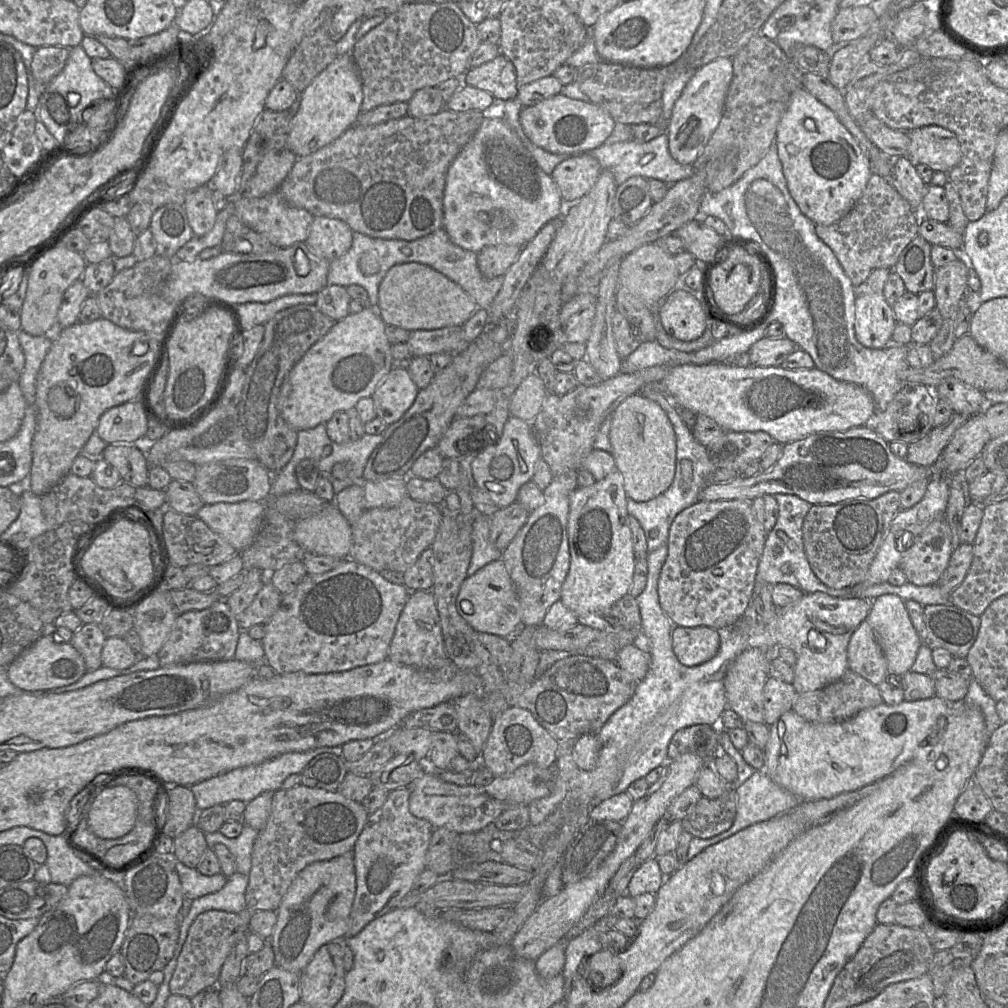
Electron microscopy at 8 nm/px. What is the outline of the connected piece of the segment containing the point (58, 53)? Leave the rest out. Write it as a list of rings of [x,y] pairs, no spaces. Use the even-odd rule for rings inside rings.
[[[64,46],[38,47],[32,59],[32,74],[41,86],[41,94],[47,84],[63,69],[68,57],[69,48]]]

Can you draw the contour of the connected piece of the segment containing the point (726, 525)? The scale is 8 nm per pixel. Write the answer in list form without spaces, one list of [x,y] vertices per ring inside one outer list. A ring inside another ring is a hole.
[[[698,501],[680,512],[669,530],[668,554],[658,581],[659,602],[669,619],[678,627],[706,626],[723,630],[735,625],[751,604],[767,535],[756,518],[751,501]]]

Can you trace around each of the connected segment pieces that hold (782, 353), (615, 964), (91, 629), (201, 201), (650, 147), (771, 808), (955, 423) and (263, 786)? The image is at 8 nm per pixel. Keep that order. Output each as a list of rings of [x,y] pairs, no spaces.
[[[786,336],[763,337],[748,350],[751,366],[782,366],[786,357],[797,348],[798,346]]]
[[[608,943],[601,951],[589,957],[586,969],[590,971],[590,980],[593,987],[605,987],[606,989],[615,986],[622,976],[621,962],[612,952]]]
[[[83,624],[74,632],[70,643],[81,654],[87,672],[102,667],[101,653],[106,639],[97,624]]]
[[[210,184],[188,191],[183,205],[195,236],[207,234],[214,226],[218,211],[214,207]]]
[[[666,132],[646,143],[637,143],[629,140],[615,144],[603,144],[586,154],[596,158],[603,170],[608,170],[613,174],[617,186],[620,186],[634,176],[641,176],[645,179],[656,179],[672,185],[690,177],[693,173],[691,166],[678,163],[670,155]]]
[[[756,771],[740,785],[738,789],[736,789],[736,792],[737,812],[732,826],[728,830],[708,839],[693,837],[688,849],[688,861],[693,859],[705,848],[714,845],[753,824],[772,819],[782,813],[787,813],[803,802],[799,797],[776,784],[764,771]]]
[[[954,412],[947,422],[933,428],[921,440],[908,445],[906,460],[914,465],[932,467],[955,431],[969,418],[965,414]]]
[[[342,746],[319,747],[305,752],[285,753],[258,765],[236,768],[192,785],[190,789],[195,797],[197,809],[198,811],[202,811],[214,805],[225,805],[231,801],[242,801],[247,804],[266,791],[277,791],[281,789],[287,777],[292,774],[302,773],[313,758],[323,753],[331,753],[341,757],[343,753]]]

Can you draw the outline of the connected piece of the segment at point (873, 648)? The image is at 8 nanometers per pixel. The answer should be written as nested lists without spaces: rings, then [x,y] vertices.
[[[866,621],[853,633],[847,656],[849,669],[876,686],[889,676],[884,653],[873,629]]]

